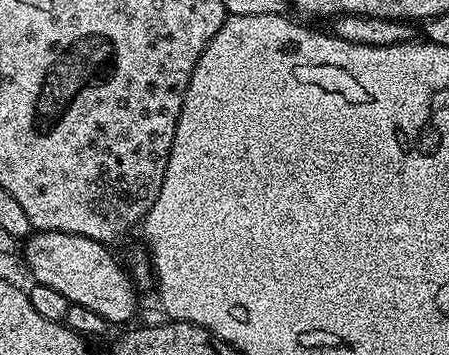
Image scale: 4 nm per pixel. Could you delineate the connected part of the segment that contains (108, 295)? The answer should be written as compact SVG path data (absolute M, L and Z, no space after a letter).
M43 230L34 232L24 239L23 259L28 277L32 279L38 286L46 286L47 288L55 288L55 292L59 292L74 306L82 306L91 312L95 312L95 316L99 316L106 324L113 322L125 322L121 324L129 324L133 317L137 314L137 294L133 291L135 287L134 281L130 278L123 267L117 263L117 258L112 254L110 247L99 240L91 240L87 236L79 236L71 232L51 232Z

